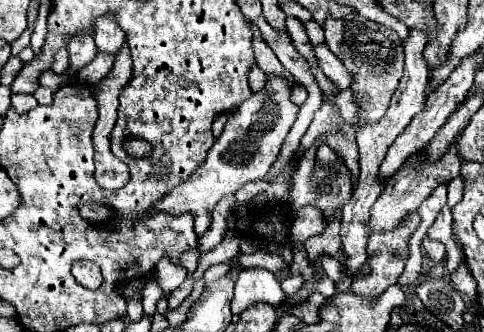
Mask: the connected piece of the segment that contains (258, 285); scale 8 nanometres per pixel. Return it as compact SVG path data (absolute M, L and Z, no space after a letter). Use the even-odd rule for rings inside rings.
M247 268L238 274L231 310L233 314L241 314L241 310L247 310L253 302L269 302L271 306L279 306L283 300L285 292L273 272L265 268Z

